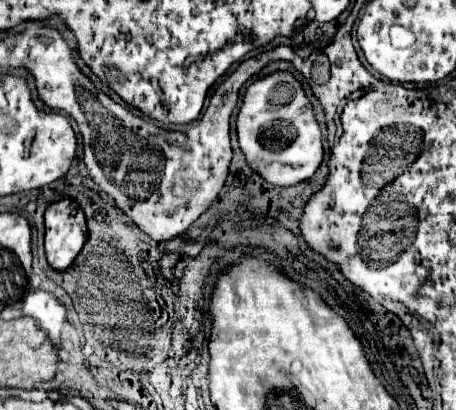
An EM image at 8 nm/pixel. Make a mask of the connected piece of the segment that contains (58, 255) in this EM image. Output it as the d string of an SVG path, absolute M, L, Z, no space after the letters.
M58 200L46 208L46 258L54 270L68 270L86 238L86 218L76 202Z

